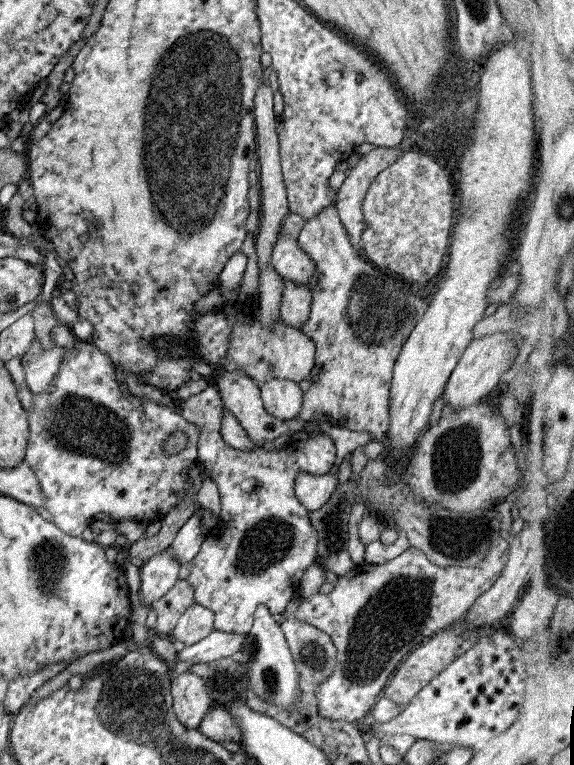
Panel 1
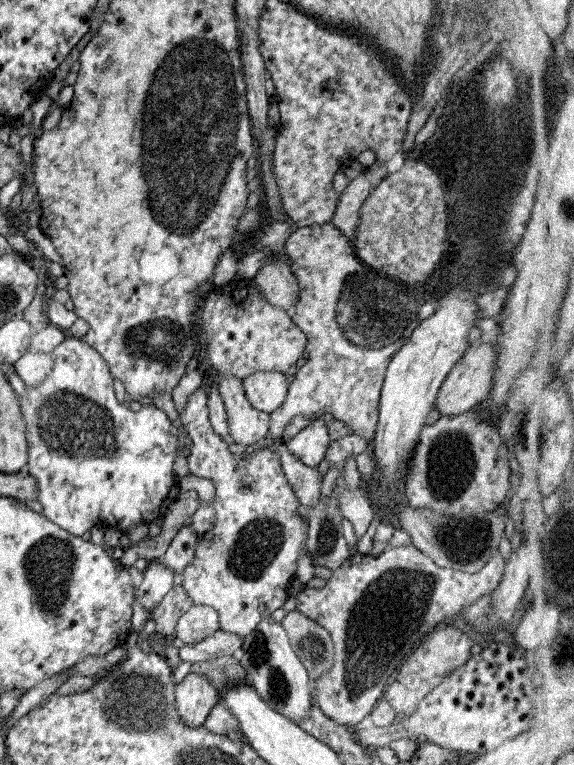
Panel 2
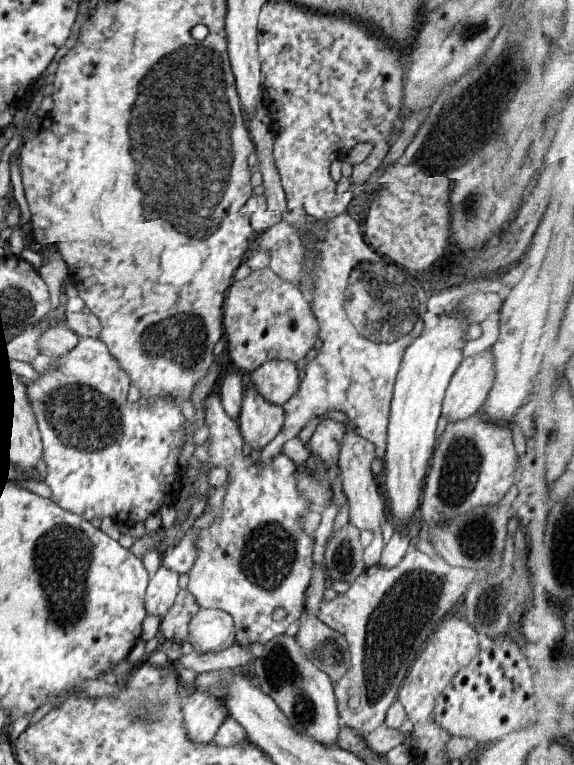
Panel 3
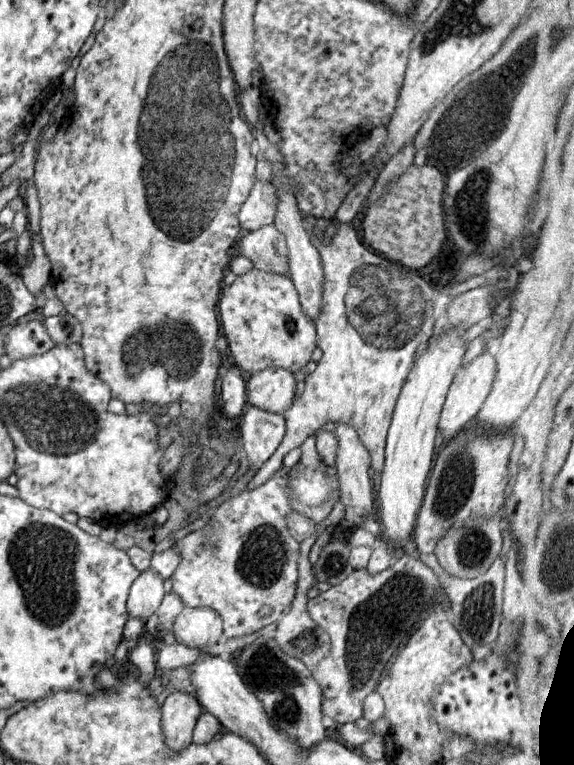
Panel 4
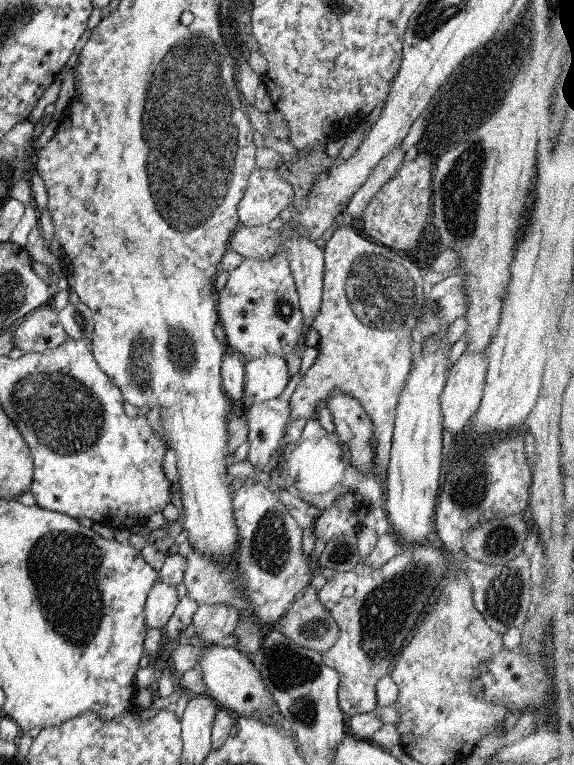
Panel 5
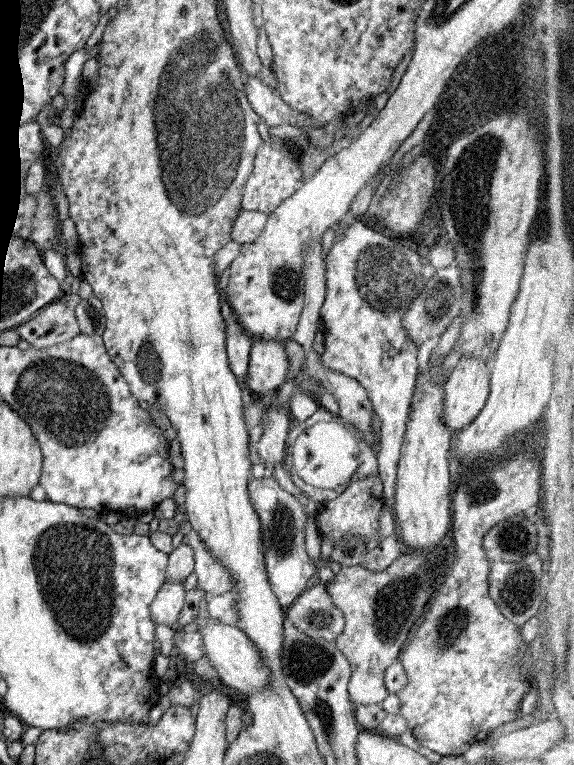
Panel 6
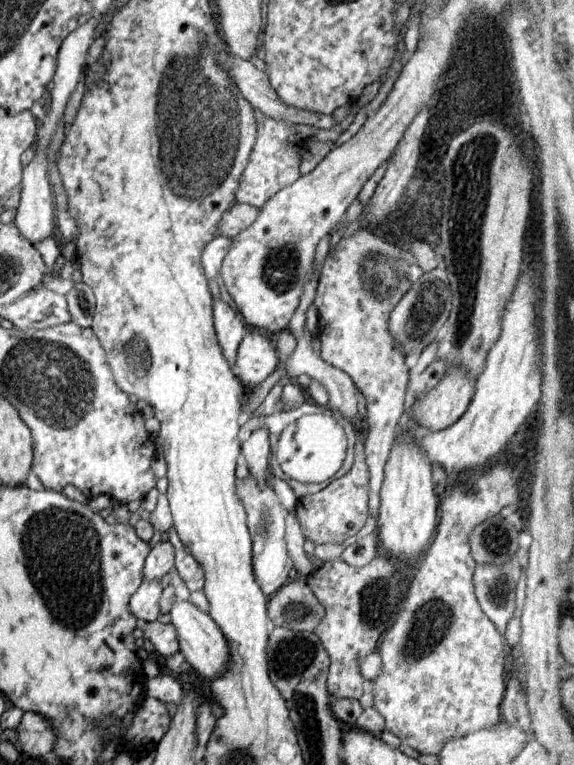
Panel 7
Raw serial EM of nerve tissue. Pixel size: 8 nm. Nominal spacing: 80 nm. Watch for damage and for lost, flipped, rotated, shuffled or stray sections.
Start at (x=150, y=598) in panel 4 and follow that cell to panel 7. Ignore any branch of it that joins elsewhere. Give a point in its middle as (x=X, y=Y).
(x=146, y=603)

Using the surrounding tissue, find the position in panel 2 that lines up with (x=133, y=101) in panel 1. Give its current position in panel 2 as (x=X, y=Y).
(x=133, y=102)

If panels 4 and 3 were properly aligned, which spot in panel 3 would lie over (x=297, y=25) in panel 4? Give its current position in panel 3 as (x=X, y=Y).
(x=298, y=38)

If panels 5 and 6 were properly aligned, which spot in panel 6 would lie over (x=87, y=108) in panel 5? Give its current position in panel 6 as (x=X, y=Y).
(x=97, y=100)

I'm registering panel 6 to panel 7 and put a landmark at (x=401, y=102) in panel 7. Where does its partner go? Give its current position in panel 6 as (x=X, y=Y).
(x=405, y=104)

